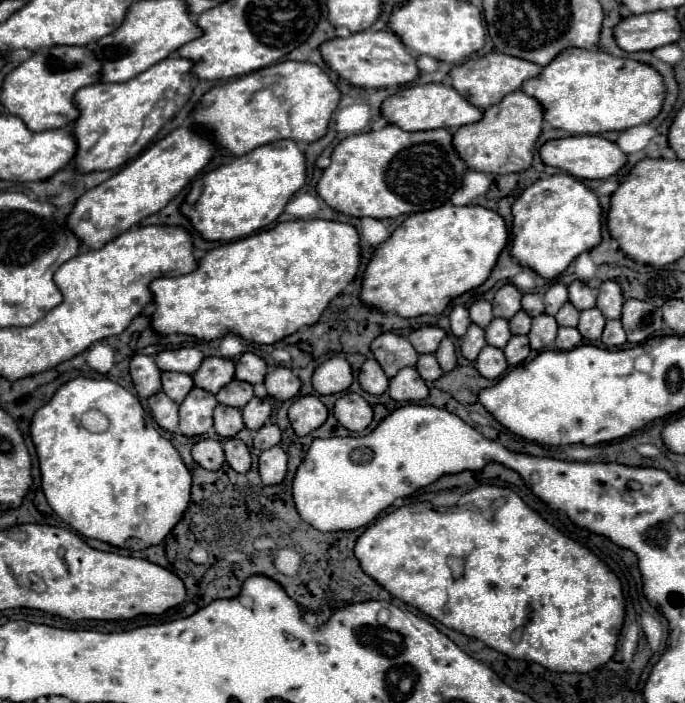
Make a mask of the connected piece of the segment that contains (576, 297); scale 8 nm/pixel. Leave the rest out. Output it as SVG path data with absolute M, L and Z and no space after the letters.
M573 281L569 285L569 301L579 309L589 309L589 307L595 307L595 301L597 301L597 291L587 287L587 283L583 281Z

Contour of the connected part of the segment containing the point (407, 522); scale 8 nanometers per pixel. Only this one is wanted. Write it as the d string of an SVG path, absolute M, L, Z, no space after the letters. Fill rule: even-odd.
M479 485L477 489L465 493L455 507L451 509L433 509L427 503L415 503L415 505L405 505L395 509L393 513L385 515L383 519L371 523L363 535L357 539L355 543L355 555L361 563L361 569L373 577L379 585L383 585L391 595L395 595L397 599L405 601L411 607L417 607L419 611L423 611L425 615L437 619L439 623L443 623L449 629L455 629L467 637L475 637L479 641L483 641L485 645L489 645L495 651L505 653L511 659L521 659L521 661L535 661L551 671L559 671L559 673L589 673L601 665L605 665L617 647L617 639L623 627L623 619L625 619L625 599L623 599L623 589L621 589L621 581L617 579L617 575L607 567L607 563L603 563L595 553L591 553L587 547L583 547L581 543L573 541L571 537L563 535L557 527L549 525L539 513L535 513L517 493L513 493L507 487L497 487L497 485ZM451 557L459 557L463 559L463 569L461 573L455 577L453 569L449 567L449 559Z

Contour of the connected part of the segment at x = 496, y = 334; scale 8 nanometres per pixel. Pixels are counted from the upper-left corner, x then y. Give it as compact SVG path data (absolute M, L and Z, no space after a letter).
M493 319L489 323L489 327L485 327L485 339L489 345L503 349L507 345L507 341L511 339L509 321L507 319Z

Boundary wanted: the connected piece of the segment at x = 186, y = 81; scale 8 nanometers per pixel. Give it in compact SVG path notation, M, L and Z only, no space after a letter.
M169 55L161 63L149 67L149 71L129 79L129 83L95 83L77 91L73 103L79 109L79 117L71 125L71 133L77 139L77 153L71 159L75 171L111 171L135 159L157 135L163 123L175 117L175 113L189 101L191 65L189 59Z

